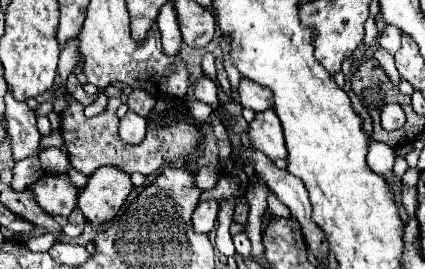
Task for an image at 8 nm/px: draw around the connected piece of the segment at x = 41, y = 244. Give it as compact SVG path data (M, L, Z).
M45 232L45 236L31 236L31 238L27 238L27 246L33 252L47 252L55 242L57 242L57 236L49 236L49 232Z

